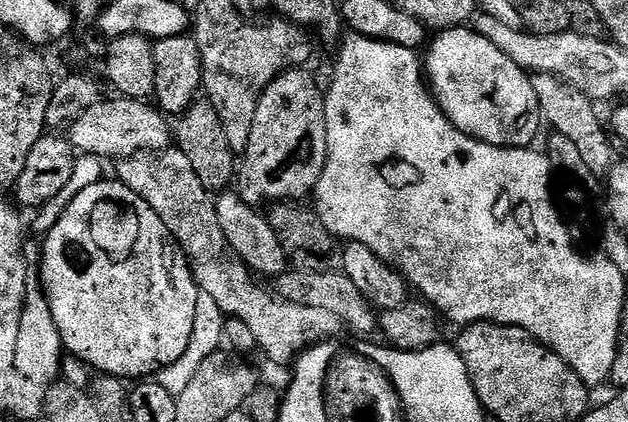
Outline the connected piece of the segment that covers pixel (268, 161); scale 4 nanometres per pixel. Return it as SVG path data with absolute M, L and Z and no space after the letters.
M290 68L281 74L273 83L269 85L264 92L261 93L261 98L257 102L257 107L255 108L255 124L251 124L251 140L247 144L245 153L243 155L243 161L245 163L240 163L239 166L239 186L241 182L241 187L239 187L239 193L241 199L247 203L247 205L254 208L261 208L264 202L266 204L276 204L276 203L292 203L294 200L305 200L305 198L314 193L321 179L321 173L325 171L325 161L327 160L327 152L329 151L329 145L327 144L327 116L325 115L325 95L323 93L322 87L317 87L317 82L312 78L311 75L305 71L305 68Z

